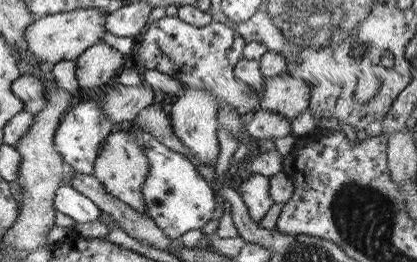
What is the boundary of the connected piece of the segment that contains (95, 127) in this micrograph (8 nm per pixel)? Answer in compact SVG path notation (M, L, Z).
M95 93L80 100L71 110L61 116L59 125L53 136L54 148L63 159L78 174L92 175L93 162L96 158L99 146L105 136L112 130L110 121L104 116L100 104L96 101Z

